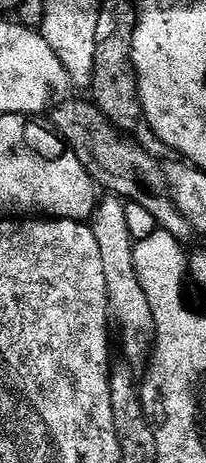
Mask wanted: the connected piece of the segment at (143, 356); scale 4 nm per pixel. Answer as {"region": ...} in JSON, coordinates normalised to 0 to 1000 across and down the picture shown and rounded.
{"region":[[[519,419],[476,434],[456,467],[432,482],[490,538],[490,575],[510,575],[510,618],[534,680],[597,715],[592,775],[660,799],[709,797],[752,749],[752,689],[723,663],[723,644],[684,626],[684,600],[665,600],[665,575],[646,566],[665,521],[626,505],[607,471],[617,441],[553,419]]]}

